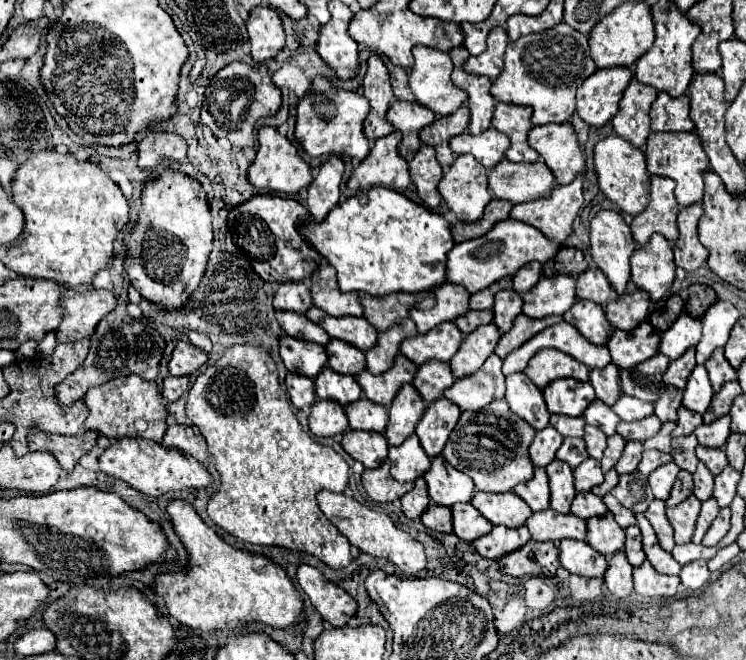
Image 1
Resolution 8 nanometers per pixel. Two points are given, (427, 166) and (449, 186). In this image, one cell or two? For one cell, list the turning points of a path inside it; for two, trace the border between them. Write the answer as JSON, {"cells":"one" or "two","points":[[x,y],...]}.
{"cells":"two","points":[[443,205],[443,199],[440,195],[440,192],[438,191],[438,185],[440,184],[440,181],[443,179],[444,172]]}

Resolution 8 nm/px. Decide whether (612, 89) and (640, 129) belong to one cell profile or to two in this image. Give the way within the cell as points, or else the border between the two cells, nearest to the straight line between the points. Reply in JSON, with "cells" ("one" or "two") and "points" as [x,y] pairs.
{"cells":"two","points":[[611,122],[619,111],[623,92],[634,76]]}

